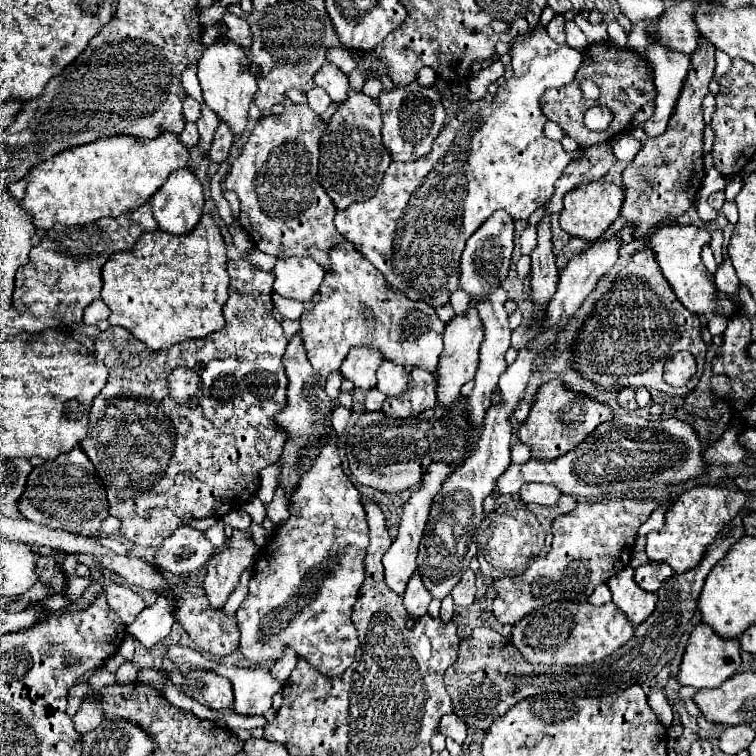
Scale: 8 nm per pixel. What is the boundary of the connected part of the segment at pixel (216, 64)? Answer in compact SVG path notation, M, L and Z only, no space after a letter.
M221 34L211 46L205 48L201 60L197 62L197 68L199 68L203 100L207 102L207 106L213 112L217 112L217 116L231 126L231 132L235 136L241 134L245 130L245 124L249 118L247 116L249 104L253 102L253 96L257 92L257 80L249 68L247 50L241 44L229 40L227 34Z

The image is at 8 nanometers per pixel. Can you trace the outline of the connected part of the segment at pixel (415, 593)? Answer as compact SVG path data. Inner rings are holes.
M415 572L403 594L403 606L407 610L407 624L413 624L413 620L427 614L429 602L431 602L431 594L423 588L423 582L419 580L419 574Z

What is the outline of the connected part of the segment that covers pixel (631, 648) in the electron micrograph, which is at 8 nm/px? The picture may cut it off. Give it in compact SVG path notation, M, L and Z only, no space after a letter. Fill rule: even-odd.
M741 514L735 516L725 528L717 534L715 542L707 548L699 564L683 574L673 574L671 580L665 580L659 588L659 600L655 614L635 628L633 638L621 646L617 652L607 658L575 668L547 668L539 664L529 664L519 650L501 634L491 628L479 626L471 636L459 642L459 658L445 672L445 688L453 702L453 712L469 726L479 730L489 730L489 726L501 718L513 704L543 692L559 692L565 696L599 696L619 692L631 684L643 684L657 676L657 672L669 664L677 652L681 636L687 632L689 620L695 614L697 600L701 596L703 584L711 568L727 554L727 550L745 534ZM657 620L657 622L653 622Z

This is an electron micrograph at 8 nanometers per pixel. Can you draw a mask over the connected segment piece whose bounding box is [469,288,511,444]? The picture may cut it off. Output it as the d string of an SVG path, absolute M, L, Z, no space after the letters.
M493 288L485 298L483 302L479 304L479 316L483 320L483 328L485 328L485 340L481 344L481 362L479 362L479 368L477 368L477 374L475 374L475 388L473 392L469 394L469 414L471 414L471 422L475 426L475 430L471 432L471 442L475 444L477 438L479 438L479 430L481 430L481 422L483 422L483 416L485 416L485 410L491 406L491 394L493 390L497 388L497 380L499 376L507 370L507 362L505 362L505 352L507 348L511 346L509 340L511 340L511 328L509 328L509 322L507 322L507 312L503 308L507 300L507 292L503 288Z

